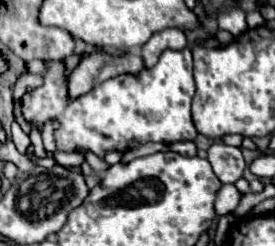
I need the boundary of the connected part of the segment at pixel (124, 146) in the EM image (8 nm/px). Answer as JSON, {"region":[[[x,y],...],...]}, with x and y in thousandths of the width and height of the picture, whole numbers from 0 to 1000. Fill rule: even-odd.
{"region":[[[687,191],[629,207],[600,199],[556,272],[527,272],[498,305],[484,297],[447,297],[411,321],[375,329],[367,346],[338,354],[324,378],[258,394],[244,370],[244,313],[236,313],[236,256],[229,248],[164,248],[164,305],[156,305],[156,346],[113,362],[76,394],[76,467],[84,484],[113,508],[135,516],[142,533],[171,492],[200,500],[200,598],[207,614],[331,614],[353,638],[382,638],[396,614],[462,614],[469,581],[491,573],[498,589],[527,589],[542,573],[564,581],[644,581],[644,573],[702,573],[716,557],[716,524],[695,492],[695,402],[709,386],[709,337],[702,337],[702,240]]]}

